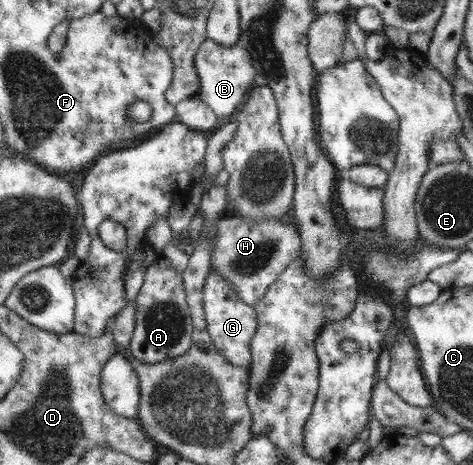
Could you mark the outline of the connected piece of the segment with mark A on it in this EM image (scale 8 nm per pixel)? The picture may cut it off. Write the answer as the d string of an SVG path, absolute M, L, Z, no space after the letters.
M169 242L157 253L156 261L147 269L144 283L135 297L135 329L128 346L135 359L143 360L145 363L159 363L183 354L193 343L194 329L182 277L187 267L188 255Z

